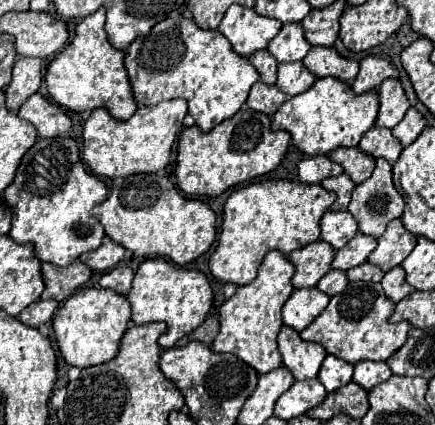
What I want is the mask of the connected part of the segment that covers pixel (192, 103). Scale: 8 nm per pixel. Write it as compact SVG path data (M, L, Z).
M179 19L173 23L159 23L151 29L149 35L137 37L125 51L125 69L133 89L137 105L157 105L169 99L185 99L187 113L195 119L195 125L201 131L211 131L221 121L233 117L241 105L247 101L251 85L259 79L257 69L241 55L231 49L231 43L219 31L203 31L191 19Z

